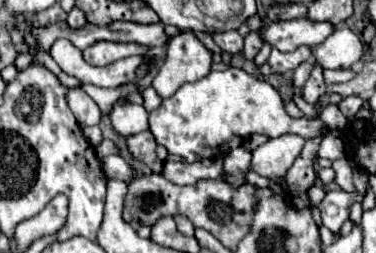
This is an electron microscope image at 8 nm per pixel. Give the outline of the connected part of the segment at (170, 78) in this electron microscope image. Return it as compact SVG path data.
M181 32L169 40L167 56L159 66L151 86L165 100L185 82L195 82L211 70L211 52L195 38L193 32Z

